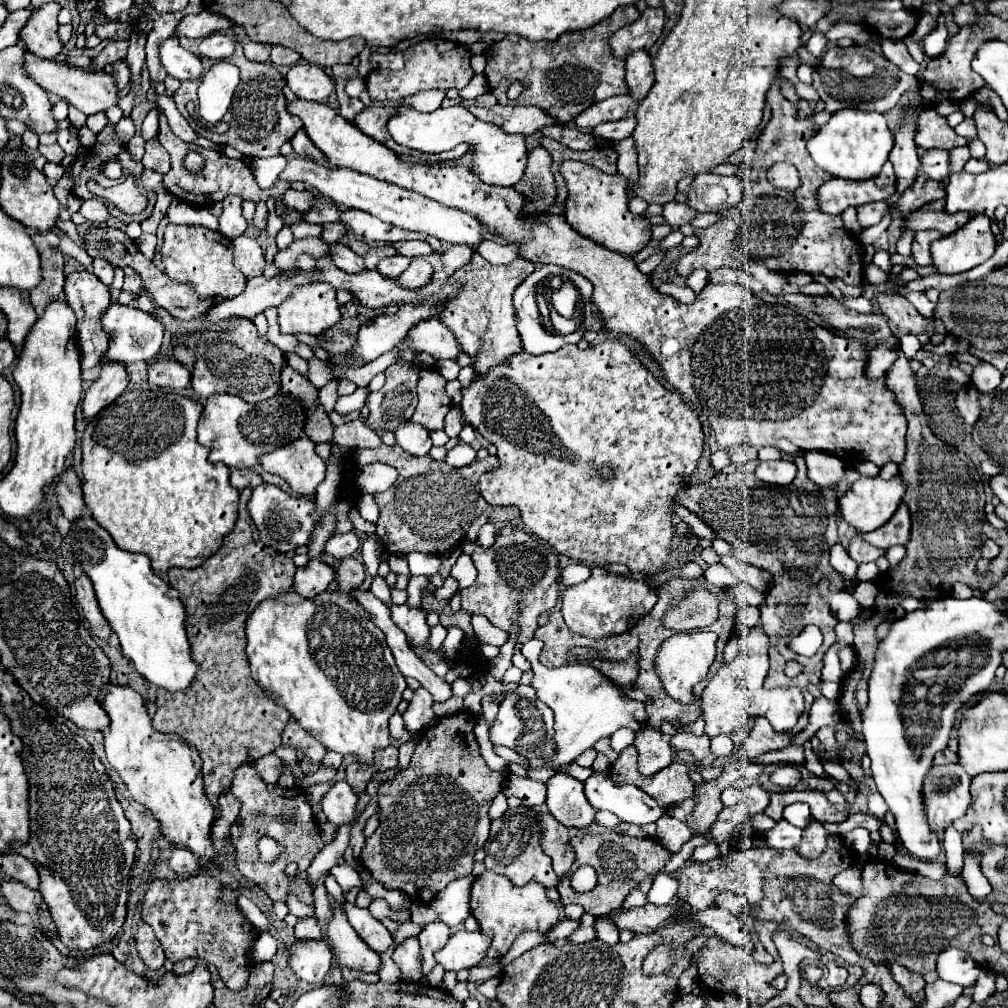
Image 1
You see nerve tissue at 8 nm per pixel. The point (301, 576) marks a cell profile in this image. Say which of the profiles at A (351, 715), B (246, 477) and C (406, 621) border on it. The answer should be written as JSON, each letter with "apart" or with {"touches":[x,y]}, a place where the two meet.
{"A":{"touches":[309,598]},"B":"apart","C":"apart"}

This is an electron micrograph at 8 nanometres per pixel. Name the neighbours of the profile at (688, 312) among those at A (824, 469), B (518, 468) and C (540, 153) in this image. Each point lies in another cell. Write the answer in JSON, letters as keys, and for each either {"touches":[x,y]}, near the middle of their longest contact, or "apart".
{"A":{"touches":[827,452]},"B":{"touches":[683,398]},"C":{"touches":[519,191]}}

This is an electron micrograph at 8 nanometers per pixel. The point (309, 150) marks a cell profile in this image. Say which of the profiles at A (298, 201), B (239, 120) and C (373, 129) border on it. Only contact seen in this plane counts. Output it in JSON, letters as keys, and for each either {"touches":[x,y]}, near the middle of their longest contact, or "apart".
{"A":"apart","B":{"touches":[294,134]},"C":"apart"}

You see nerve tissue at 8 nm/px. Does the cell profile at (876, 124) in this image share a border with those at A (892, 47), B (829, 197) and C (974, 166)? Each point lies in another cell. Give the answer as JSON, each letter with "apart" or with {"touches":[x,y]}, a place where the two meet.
{"A":"apart","B":{"touches":[861,180]},"C":"apart"}

